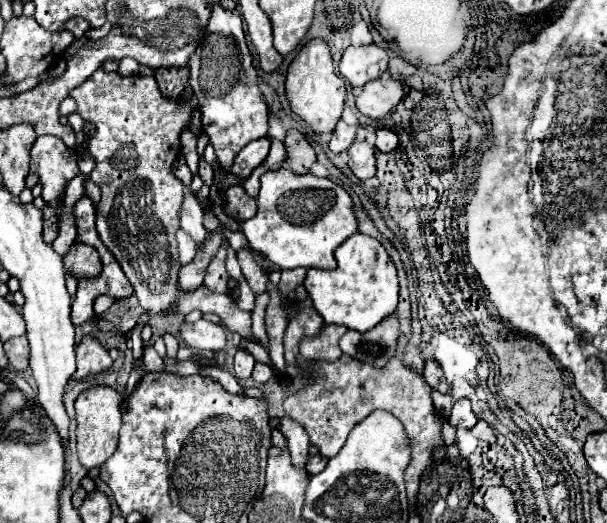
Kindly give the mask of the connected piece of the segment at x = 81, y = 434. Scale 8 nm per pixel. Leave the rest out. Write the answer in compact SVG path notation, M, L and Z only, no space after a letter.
M106 385L90 387L76 399L78 457L86 469L100 467L116 451L118 431L120 431L120 405L122 405L122 395Z

